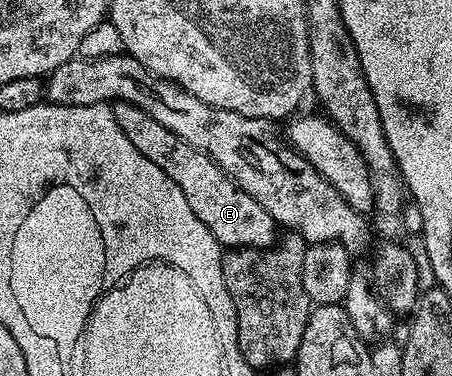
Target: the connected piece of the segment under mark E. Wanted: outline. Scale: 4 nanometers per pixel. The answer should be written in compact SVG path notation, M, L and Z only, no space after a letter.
M113 104L115 122L119 122L123 134L135 142L135 150L151 158L151 162L155 162L155 166L159 166L159 170L163 170L163 174L167 174L167 178L171 178L171 182L183 190L191 210L195 210L195 218L199 218L199 222L203 222L203 226L207 226L207 230L211 230L211 234L215 234L226 249L271 247L279 236L279 226L271 214L267 214L267 210L263 210L263 206L259 206L251 194L244 192L207 153L183 142L179 134L167 130L167 126L155 122L155 118L149 120L151 114L143 109L133 112L136 106L132 104L129 108L118 108Z

